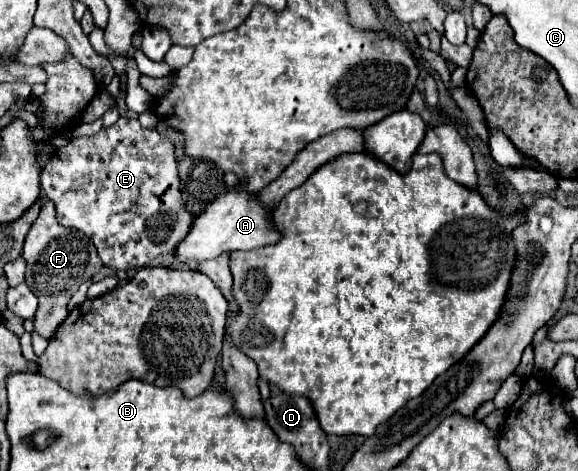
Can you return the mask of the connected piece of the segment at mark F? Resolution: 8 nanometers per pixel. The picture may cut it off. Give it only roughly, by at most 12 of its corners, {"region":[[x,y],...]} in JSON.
{"region":[[52,202],[26,234],[34,328],[50,338],[102,262],[86,234],[58,224]]}

